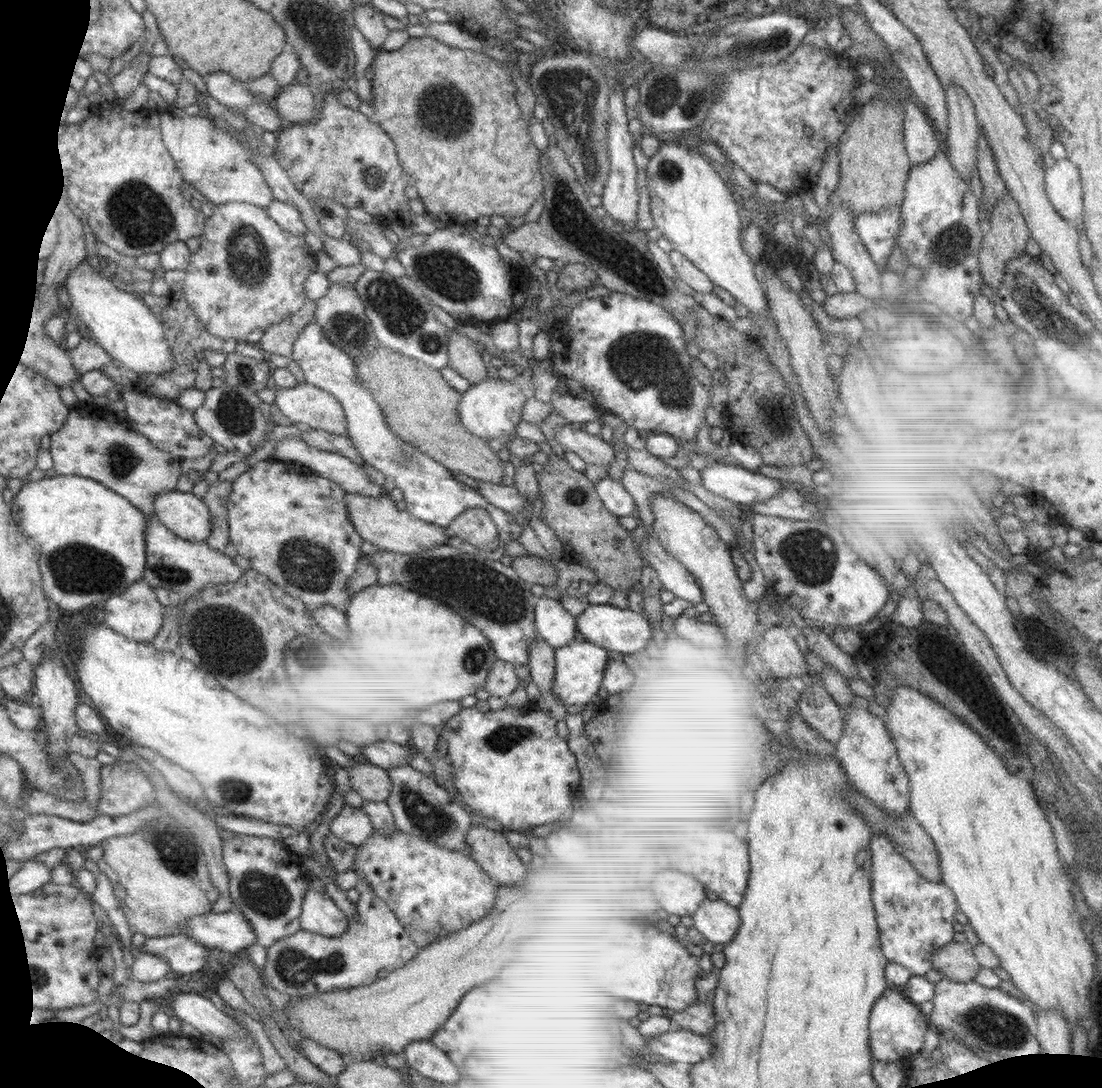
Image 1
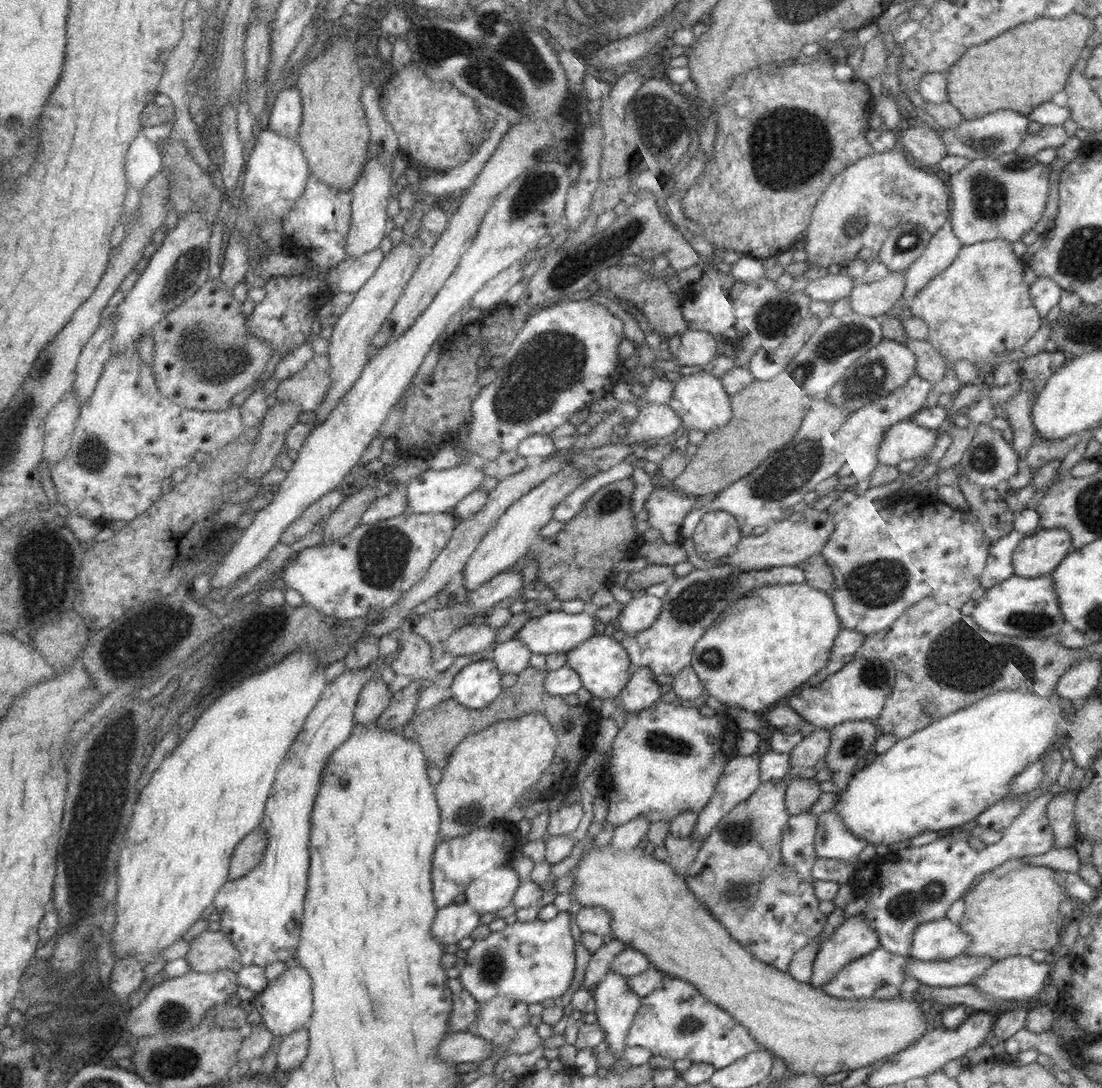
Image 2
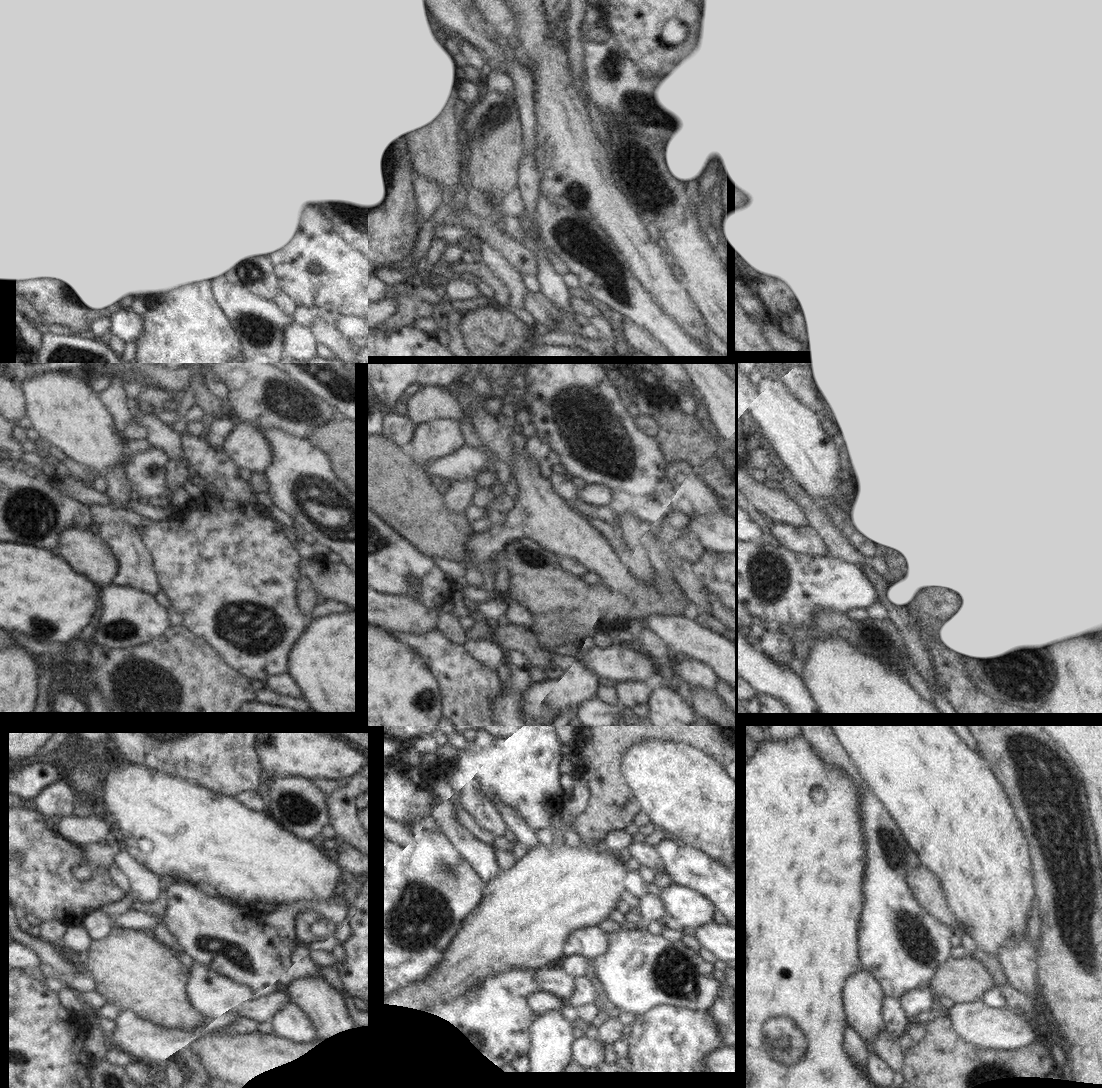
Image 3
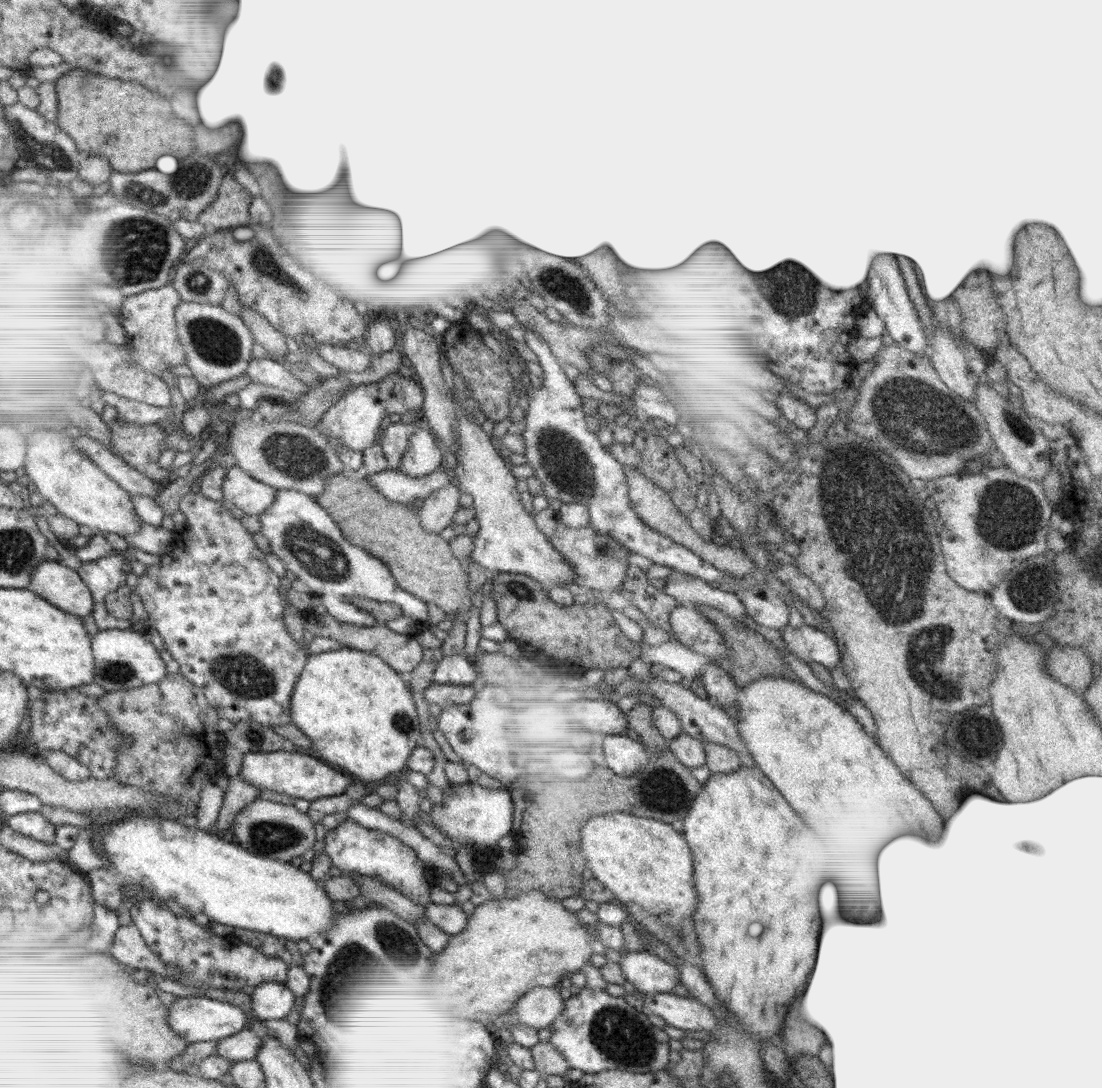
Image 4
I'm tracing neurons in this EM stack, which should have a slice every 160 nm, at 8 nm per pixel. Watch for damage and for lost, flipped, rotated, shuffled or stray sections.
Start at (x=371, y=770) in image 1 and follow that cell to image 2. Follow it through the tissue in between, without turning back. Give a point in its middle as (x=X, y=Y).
(x=801, y=795)

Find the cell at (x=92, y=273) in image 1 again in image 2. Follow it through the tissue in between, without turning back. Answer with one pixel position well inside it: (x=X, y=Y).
(x=1081, y=393)

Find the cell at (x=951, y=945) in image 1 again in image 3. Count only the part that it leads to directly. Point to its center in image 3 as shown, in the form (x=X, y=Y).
(x=963, y=980)

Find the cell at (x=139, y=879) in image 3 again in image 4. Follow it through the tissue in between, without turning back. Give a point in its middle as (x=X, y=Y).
(x=105, y=924)

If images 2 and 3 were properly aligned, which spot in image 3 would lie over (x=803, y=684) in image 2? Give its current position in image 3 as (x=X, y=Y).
(x=334, y=742)

